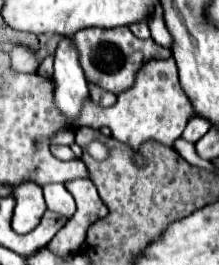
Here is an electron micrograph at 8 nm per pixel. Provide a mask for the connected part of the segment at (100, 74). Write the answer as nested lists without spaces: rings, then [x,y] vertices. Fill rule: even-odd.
[[[128,27],[82,29],[74,35],[74,45],[80,51],[80,63],[86,73],[86,79],[102,85],[106,91],[114,91],[116,95],[122,93],[122,89],[132,85],[132,77],[136,75],[136,71],[142,65],[134,59],[134,55],[142,55],[142,61],[166,59],[172,55],[172,51],[168,47],[158,45],[154,39],[138,39]]]

